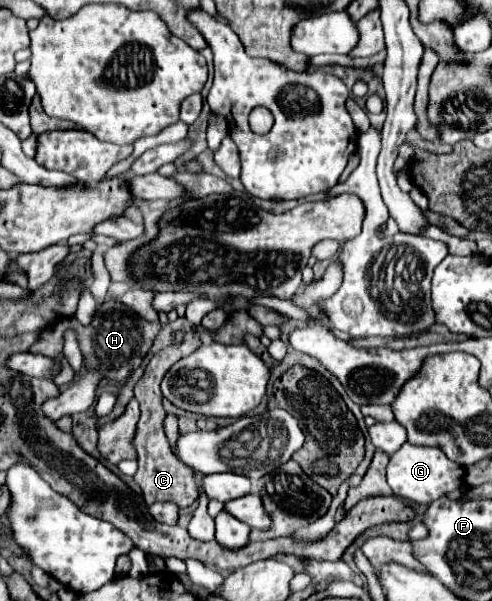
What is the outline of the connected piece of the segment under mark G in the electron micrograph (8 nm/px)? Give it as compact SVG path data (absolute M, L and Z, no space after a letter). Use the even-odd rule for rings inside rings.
M404 443L388 463L388 485L392 487L394 495L418 503L428 505L434 499L442 497L448 491L458 489L464 483L464 467L450 461L438 447L424 447L424 445L412 445Z

